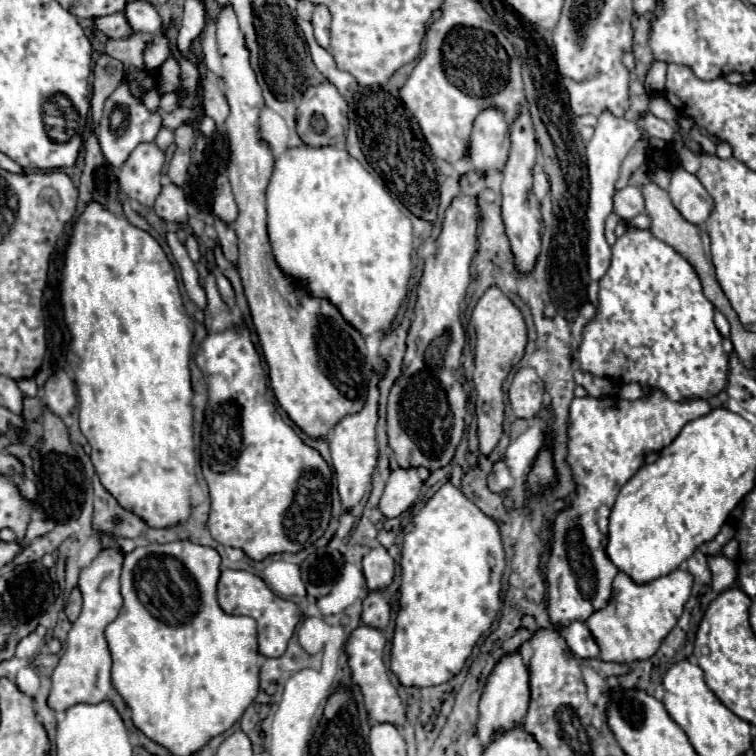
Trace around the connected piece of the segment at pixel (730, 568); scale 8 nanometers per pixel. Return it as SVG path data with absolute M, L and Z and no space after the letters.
M715 554L715 556L707 556L709 560L709 568L713 572L713 592L723 592L727 590L733 580L735 580L735 566L731 560L727 560L725 556L721 554Z

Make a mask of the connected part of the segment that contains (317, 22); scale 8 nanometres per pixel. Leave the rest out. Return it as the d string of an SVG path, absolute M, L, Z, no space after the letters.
M317 4L317 6L315 6L315 12L313 12L313 18L311 18L311 24L313 24L313 28L315 28L315 40L319 42L319 46L329 48L331 14L329 14L327 6L323 6L323 4Z

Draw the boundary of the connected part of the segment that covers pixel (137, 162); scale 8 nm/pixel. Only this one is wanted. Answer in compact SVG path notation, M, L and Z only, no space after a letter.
M155 142L139 144L119 168L119 188L143 206L153 206L161 190L161 170L165 154Z

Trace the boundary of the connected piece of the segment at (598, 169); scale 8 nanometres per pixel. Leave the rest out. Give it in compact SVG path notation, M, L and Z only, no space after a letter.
M605 110L597 120L599 122L595 126L595 134L587 144L587 168L589 168L589 182L591 182L589 208L587 208L587 222L589 222L587 248L589 248L589 276L591 276L591 280L601 280L611 264L611 248L605 242L603 224L605 224L605 218L613 210L613 192L615 192L615 182L619 178L621 162L625 160L625 156L629 154L633 144L639 142L643 136L663 138L667 142L673 138L673 128L665 120L659 120L657 116L653 116L649 110L633 120L619 118L615 114L611 114L609 110Z

